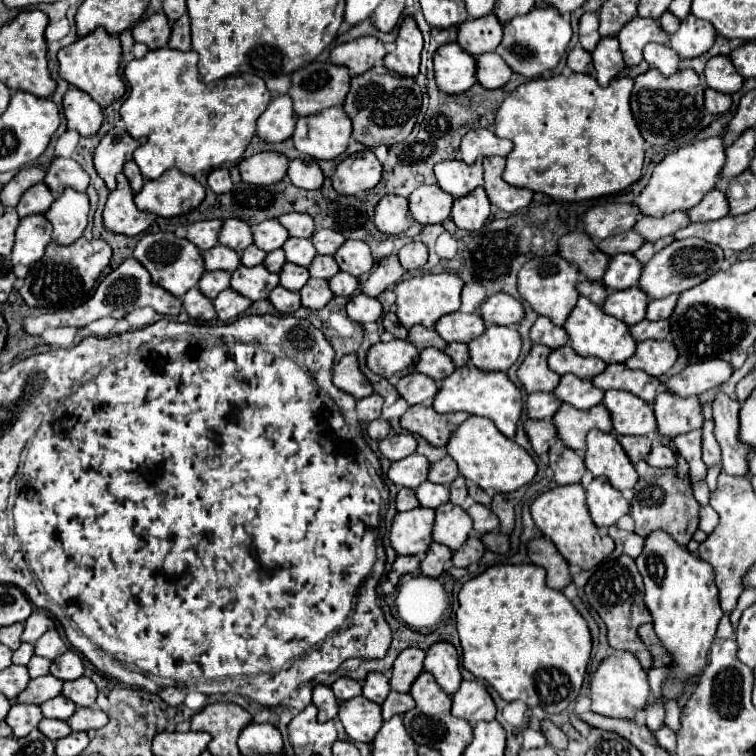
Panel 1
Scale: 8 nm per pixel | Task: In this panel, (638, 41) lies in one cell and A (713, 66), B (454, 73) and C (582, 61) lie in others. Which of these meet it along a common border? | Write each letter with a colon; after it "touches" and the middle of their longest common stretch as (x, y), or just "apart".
A: apart
B: apart
C: apart

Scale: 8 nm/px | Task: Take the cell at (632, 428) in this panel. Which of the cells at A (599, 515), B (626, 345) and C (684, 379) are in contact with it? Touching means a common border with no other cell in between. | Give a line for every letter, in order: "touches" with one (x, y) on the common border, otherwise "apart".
A: apart
B: apart
C: apart

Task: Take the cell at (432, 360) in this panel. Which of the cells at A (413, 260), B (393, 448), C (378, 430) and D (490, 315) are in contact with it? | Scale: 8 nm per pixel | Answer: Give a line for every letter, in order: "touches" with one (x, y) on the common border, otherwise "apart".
A: apart
B: apart
C: apart
D: apart

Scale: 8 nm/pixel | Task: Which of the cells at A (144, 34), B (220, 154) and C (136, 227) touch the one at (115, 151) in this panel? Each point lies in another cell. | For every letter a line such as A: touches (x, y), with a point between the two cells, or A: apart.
A: apart
B: touches (134, 136)
C: touches (116, 181)

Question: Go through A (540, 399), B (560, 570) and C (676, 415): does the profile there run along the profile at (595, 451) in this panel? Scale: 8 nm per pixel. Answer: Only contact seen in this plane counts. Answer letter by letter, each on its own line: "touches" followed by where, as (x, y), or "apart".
A: apart
B: apart
C: apart

